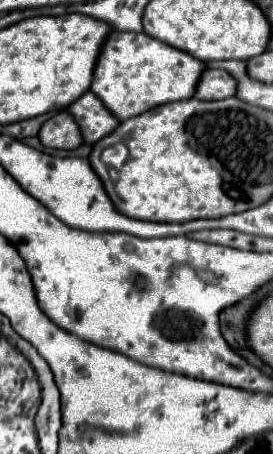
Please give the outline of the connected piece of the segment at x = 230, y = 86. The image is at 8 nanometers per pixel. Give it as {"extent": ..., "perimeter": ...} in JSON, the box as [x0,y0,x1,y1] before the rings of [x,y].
{"extent":[195,70,237,100],"perimeter":[[[207,70],[203,72],[195,98],[199,100],[223,100],[235,96],[237,80],[227,70]]]}

